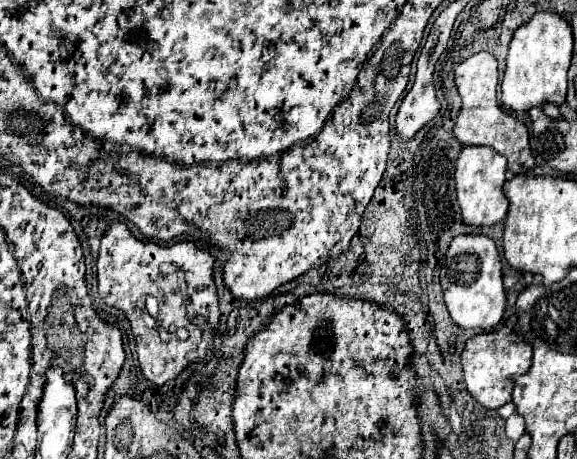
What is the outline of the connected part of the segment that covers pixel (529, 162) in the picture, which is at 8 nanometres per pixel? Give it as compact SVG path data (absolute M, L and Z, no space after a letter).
M478 52L458 64L454 68L456 86L462 98L462 110L454 126L454 136L460 144L476 144L476 146L490 146L496 152L500 152L508 160L508 170L512 174L526 174L534 168L534 158L528 144L528 128L522 120L514 118L512 114L504 114L498 98L496 98L496 86L498 86L498 62L490 52Z

